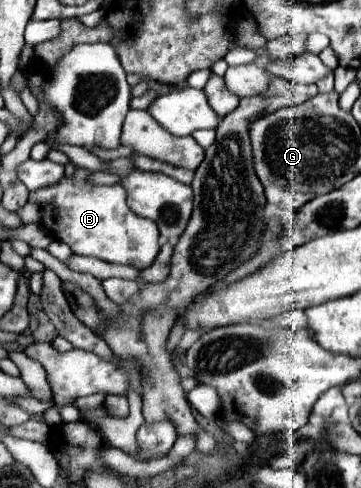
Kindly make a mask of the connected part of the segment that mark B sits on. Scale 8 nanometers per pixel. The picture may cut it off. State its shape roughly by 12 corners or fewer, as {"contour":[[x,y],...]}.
{"contour":[[76,168],[30,192],[74,254],[148,268],[156,222]]}

